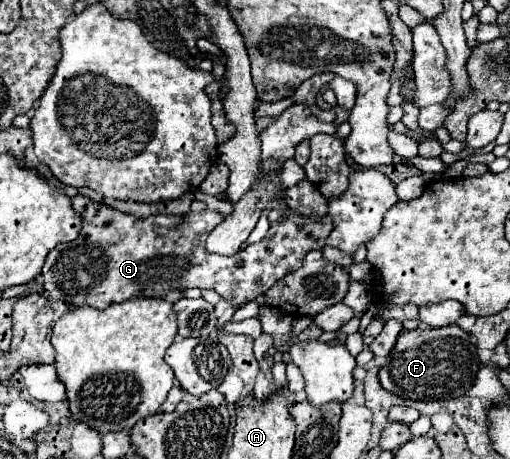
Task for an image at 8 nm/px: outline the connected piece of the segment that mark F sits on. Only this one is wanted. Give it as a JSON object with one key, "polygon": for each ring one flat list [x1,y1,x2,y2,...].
{"polygon":[[448,325,440,329,402,331,394,351,388,355,388,363,380,369,378,377,386,391,404,399,456,399,470,391,480,365,482,363,470,333,462,331,458,325]]}

